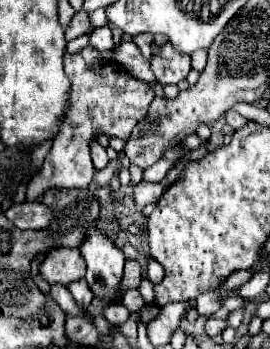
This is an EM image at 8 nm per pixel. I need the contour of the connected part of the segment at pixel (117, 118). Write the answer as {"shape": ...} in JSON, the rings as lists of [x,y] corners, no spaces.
{"shape":[[[80,53],[64,55],[64,71],[72,81],[70,89],[70,109],[68,115],[52,141],[42,169],[32,177],[26,191],[26,201],[38,199],[50,187],[88,187],[94,175],[94,165],[90,159],[90,141],[102,133],[106,137],[118,137],[128,141],[134,125],[146,115],[154,91],[150,85],[132,79],[130,73],[118,69],[114,63],[88,65]]]}

